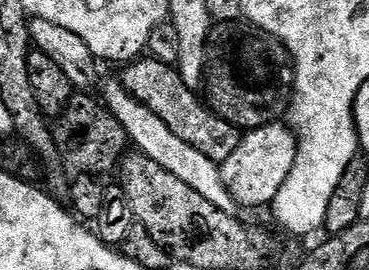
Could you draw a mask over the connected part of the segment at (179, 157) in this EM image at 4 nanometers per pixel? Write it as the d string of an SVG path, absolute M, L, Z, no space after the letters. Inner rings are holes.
M119 80L105 83L102 101L118 119L118 123L122 123L122 127L128 133L129 142L139 152L154 159L154 163L158 163L158 167L170 171L170 175L178 175L178 179L182 179L182 183L186 183L186 187L194 187L194 191L198 191L198 195L202 195L202 199L210 199L210 203L214 203L222 211L233 212L234 202L230 191L222 181L220 166L217 162L206 159L206 155L202 155L202 151L194 151L194 147L190 147L190 143L182 143L182 139L178 139L178 135L174 135L174 131L170 131L170 127L166 127L166 123L162 119L158 119L158 115L154 115L154 111L150 111L150 107L146 107L137 97L127 93Z

